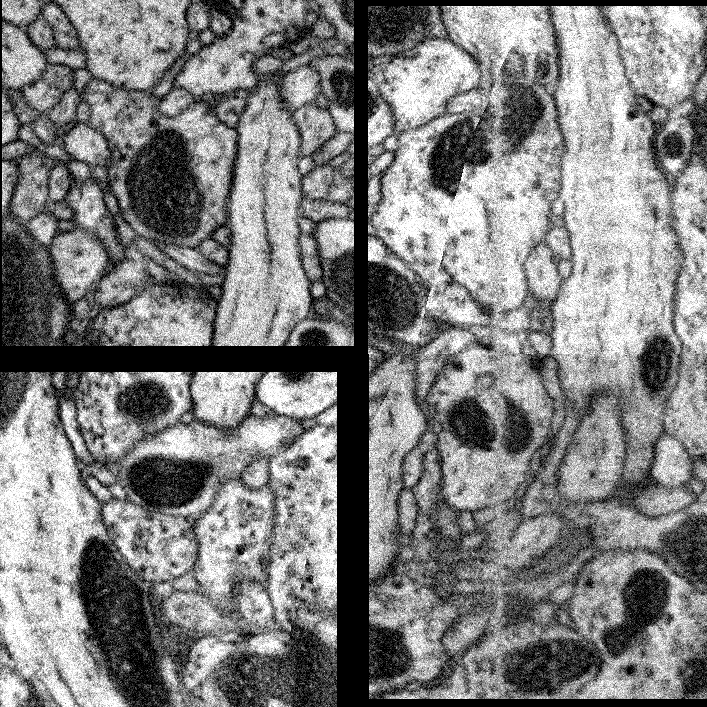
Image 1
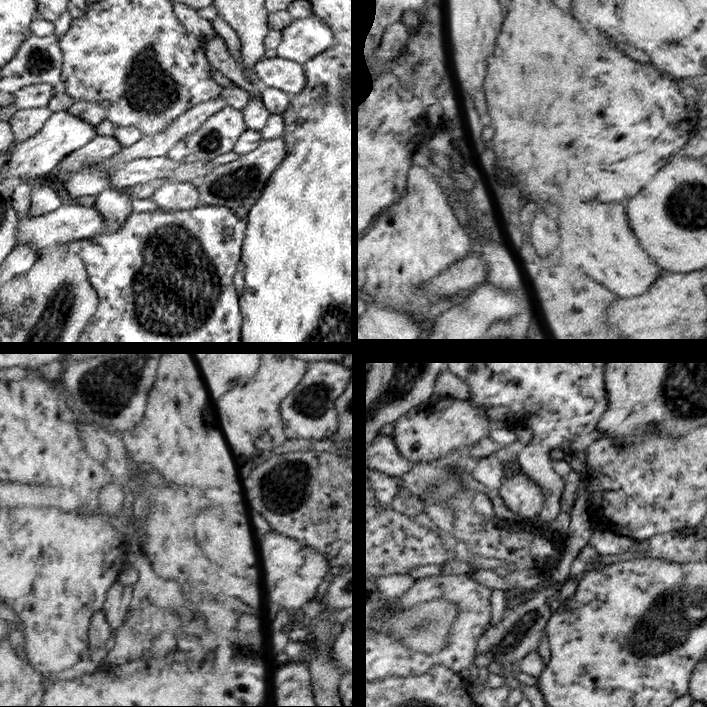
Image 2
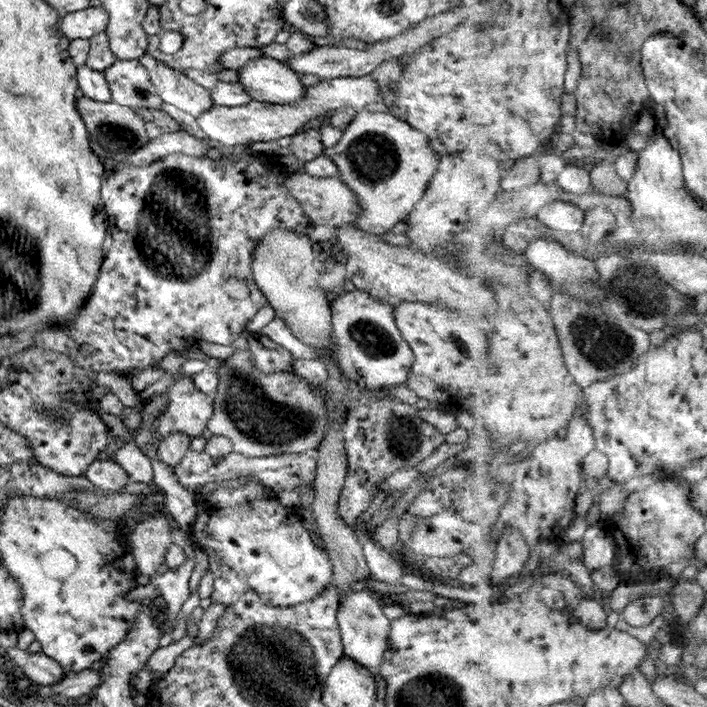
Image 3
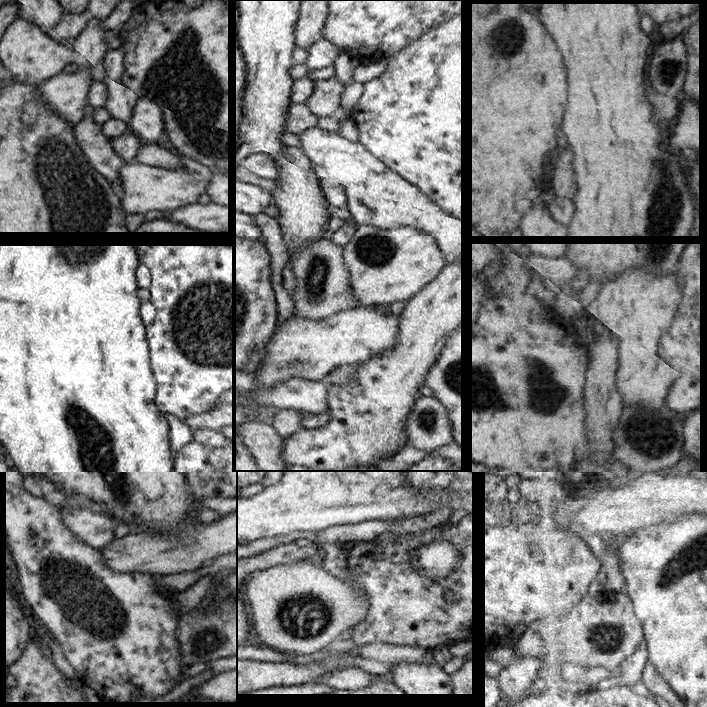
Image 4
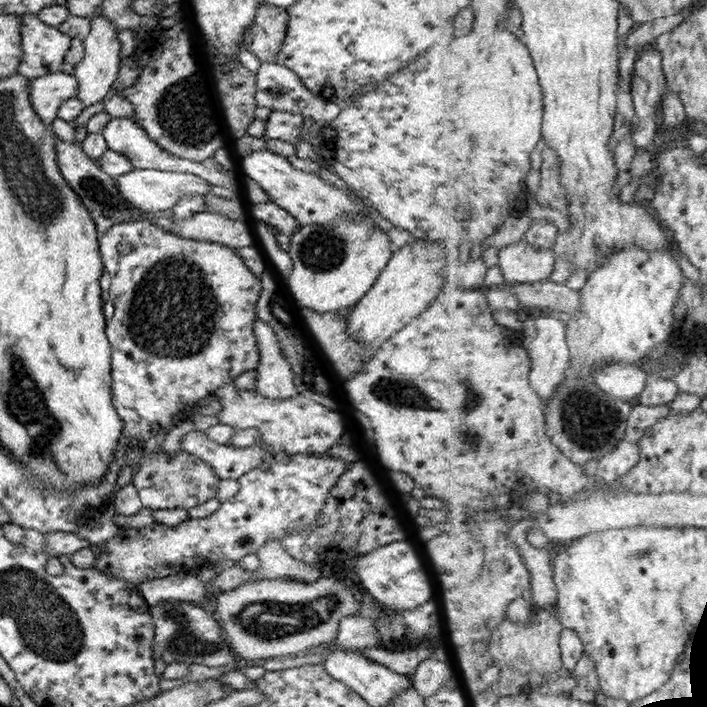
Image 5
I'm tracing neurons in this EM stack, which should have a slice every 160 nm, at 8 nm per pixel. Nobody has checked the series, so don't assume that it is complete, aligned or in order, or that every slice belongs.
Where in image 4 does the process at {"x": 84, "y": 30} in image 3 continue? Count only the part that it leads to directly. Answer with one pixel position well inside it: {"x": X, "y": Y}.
{"x": 66, "y": 93}

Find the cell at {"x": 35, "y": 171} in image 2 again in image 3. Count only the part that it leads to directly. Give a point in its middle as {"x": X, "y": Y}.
{"x": 266, "y": 80}

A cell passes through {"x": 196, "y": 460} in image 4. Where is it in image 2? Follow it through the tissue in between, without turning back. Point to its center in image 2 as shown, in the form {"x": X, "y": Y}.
{"x": 524, "y": 497}

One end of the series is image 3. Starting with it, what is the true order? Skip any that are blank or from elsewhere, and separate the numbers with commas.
3, 2, 5, 4, 1

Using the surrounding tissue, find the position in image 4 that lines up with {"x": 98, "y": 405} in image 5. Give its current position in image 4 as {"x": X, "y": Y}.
{"x": 142, "y": 408}

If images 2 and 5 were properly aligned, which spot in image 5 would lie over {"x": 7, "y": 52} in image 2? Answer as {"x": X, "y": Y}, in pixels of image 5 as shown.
{"x": 306, "y": 79}

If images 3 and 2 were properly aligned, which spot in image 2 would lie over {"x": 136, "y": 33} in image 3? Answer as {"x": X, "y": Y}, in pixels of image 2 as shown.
{"x": 214, "y": 83}

